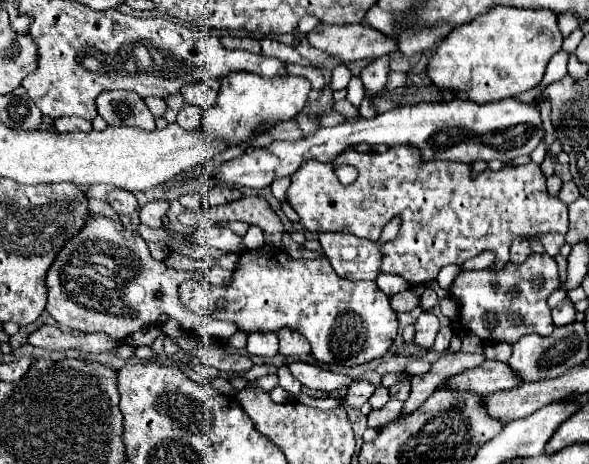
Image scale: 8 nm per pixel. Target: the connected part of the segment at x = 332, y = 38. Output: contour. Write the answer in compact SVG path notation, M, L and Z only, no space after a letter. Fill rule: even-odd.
M318 24L312 32L306 34L310 46L328 52L330 56L352 62L352 60L374 60L382 54L392 54L396 42L380 34L378 30L366 24L348 24L348 26L326 26Z

